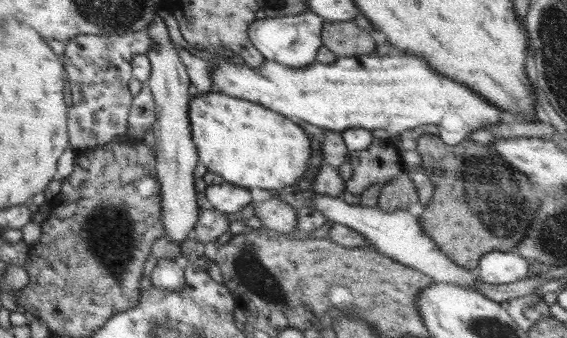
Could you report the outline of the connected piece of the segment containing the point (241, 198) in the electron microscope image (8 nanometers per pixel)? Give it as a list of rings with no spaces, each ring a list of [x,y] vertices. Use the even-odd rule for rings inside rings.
[[[228,182],[209,185],[206,197],[213,208],[224,214],[239,214],[245,206],[252,202],[249,190]]]

